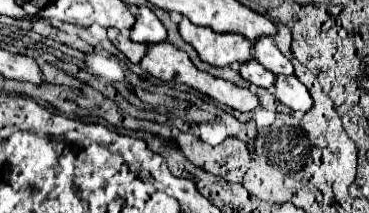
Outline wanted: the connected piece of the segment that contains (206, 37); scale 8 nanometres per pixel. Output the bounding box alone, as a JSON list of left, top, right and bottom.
[179,17,251,67]

